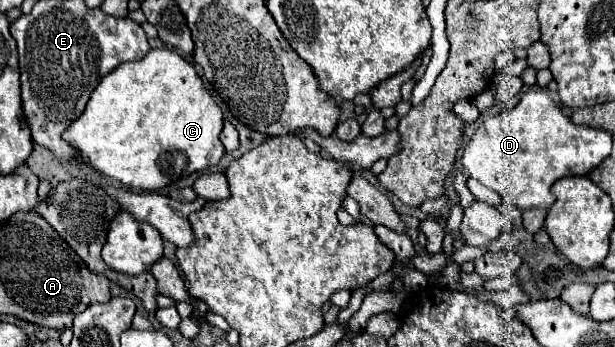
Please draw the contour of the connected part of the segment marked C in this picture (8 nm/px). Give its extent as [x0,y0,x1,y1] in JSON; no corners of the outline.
[61,49,225,191]

